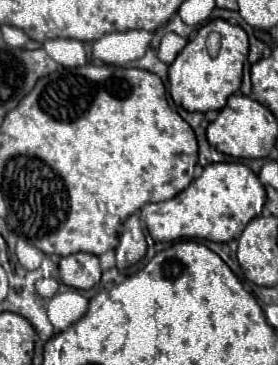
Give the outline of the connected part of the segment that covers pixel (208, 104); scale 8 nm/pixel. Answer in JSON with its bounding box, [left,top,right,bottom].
[169,20,249,112]

